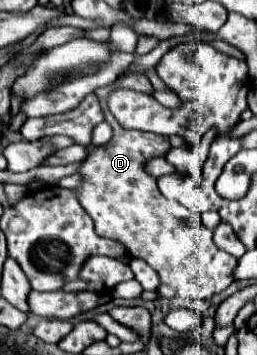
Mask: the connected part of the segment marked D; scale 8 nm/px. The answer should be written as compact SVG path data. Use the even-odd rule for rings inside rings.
M129 73L125 77L119 77L115 83L107 85L107 87L95 89L95 95L99 97L103 113L105 113L105 121L113 129L113 137L107 145L95 147L89 153L87 163L81 165L79 175L85 181L81 181L75 187L79 203L89 213L89 217L95 221L95 229L101 237L119 241L133 257L139 257L145 263L149 263L157 271L161 283L173 285L177 289L179 297L209 299L215 293L221 293L223 289L227 289L231 285L231 281L233 281L231 273L237 265L237 259L233 255L215 247L213 231L203 225L202 213L191 211L191 205L195 203L195 199L199 195L191 193L191 178L202 176L203 164L217 133L215 129L210 129L203 136L201 143L194 149L191 148L191 173L180 175L175 170L175 173L171 175L155 179L153 175L149 175L145 171L145 161L149 161L151 157L165 157L171 149L169 139L163 135L157 135L157 133L145 133L145 131L121 127L107 107L107 95L115 87L127 87L127 89L135 89L135 91L141 91L147 95L153 93L149 79L139 73ZM163 195L166 199L171 199L173 217L165 211ZM179 220L187 224L188 221L192 223L189 223L189 227L185 227L185 223L181 223ZM193 220L197 220L197 223L193 223Z

